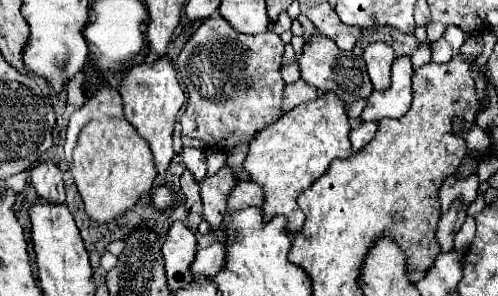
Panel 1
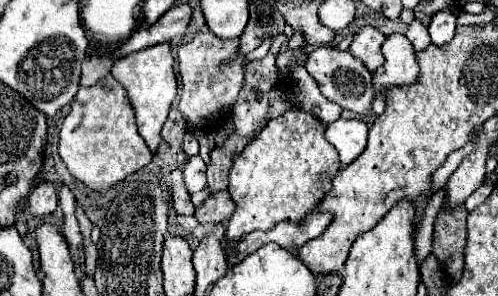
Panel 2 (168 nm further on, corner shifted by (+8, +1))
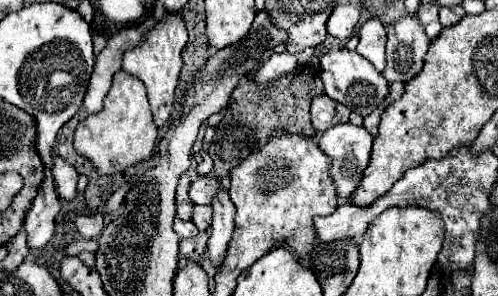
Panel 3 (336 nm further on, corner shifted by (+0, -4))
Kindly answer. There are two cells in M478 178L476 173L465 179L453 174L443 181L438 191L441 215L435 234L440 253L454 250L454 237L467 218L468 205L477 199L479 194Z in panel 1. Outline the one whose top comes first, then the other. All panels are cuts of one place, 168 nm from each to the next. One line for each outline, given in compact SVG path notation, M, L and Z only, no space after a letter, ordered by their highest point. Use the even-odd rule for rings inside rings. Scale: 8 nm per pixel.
M457 174L448 176L438 191L441 204L441 212L447 213L454 202L463 202L465 205L472 203L479 194L479 176L469 175L467 178L459 178Z
M454 202L447 213L441 212L435 234L440 253L454 250L454 237L460 231L467 218L468 205L463 202Z

